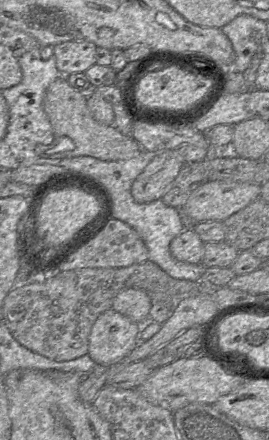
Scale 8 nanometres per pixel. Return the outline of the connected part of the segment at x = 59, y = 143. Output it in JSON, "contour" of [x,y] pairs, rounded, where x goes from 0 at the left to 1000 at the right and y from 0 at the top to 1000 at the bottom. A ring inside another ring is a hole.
{"contour":[[[242,170],[197,184],[175,200],[160,245],[204,309],[201,323],[167,345],[167,359],[331,355],[383,366],[446,366],[494,359],[528,341],[483,307],[457,307],[420,284],[387,284],[357,275],[323,243],[323,214],[264,198]]]}

